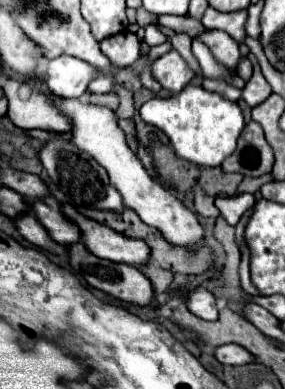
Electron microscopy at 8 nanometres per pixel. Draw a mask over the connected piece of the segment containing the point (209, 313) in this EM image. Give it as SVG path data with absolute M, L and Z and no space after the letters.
M200 288L198 292L196 290L190 292L186 304L188 304L188 308L190 308L192 314L196 314L196 316L200 316L204 320L216 320L218 318L218 310L216 310L214 302L216 302L214 296L208 290Z

